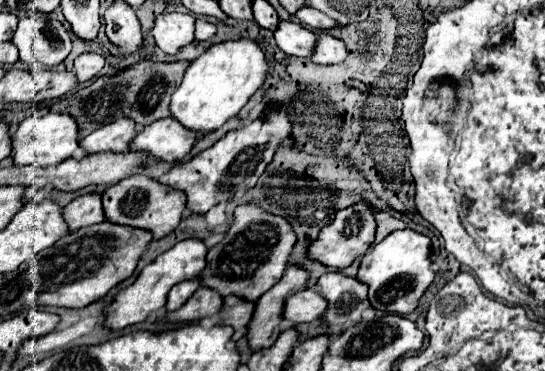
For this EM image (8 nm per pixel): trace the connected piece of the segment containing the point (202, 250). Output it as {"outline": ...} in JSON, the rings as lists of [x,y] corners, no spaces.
{"outline":[[[186,238],[186,240],[178,242],[174,248],[170,248],[168,252],[160,254],[152,264],[148,264],[140,272],[138,280],[132,286],[128,286],[116,294],[114,302],[106,308],[106,312],[108,312],[106,326],[112,330],[122,330],[136,322],[144,322],[154,312],[160,312],[164,308],[166,296],[174,284],[200,276],[200,272],[204,270],[204,264],[206,264],[206,254],[208,254],[208,246],[204,240],[198,240],[198,238]]]}

